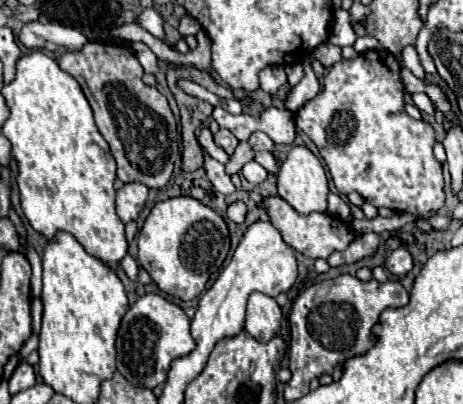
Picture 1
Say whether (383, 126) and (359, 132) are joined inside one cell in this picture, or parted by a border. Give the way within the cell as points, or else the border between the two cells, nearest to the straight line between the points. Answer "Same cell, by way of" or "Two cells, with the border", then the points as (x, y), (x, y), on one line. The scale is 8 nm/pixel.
Same cell, by way of (377, 129)

